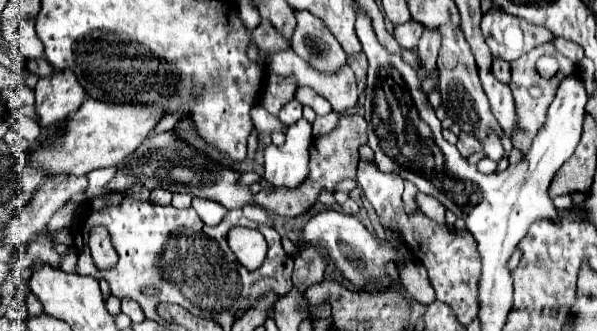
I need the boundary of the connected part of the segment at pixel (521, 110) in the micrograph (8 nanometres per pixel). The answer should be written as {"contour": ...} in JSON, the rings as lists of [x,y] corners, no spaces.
{"contour":[[[536,49],[516,61],[510,63],[512,67],[512,79],[510,79],[510,89],[512,89],[512,95],[514,95],[514,103],[516,103],[516,115],[518,121],[516,121],[516,133],[512,135],[512,145],[516,149],[520,149],[522,153],[528,153],[538,129],[542,127],[542,123],[546,121],[546,111],[548,111],[548,105],[552,103],[552,97],[556,95],[556,89],[558,89],[558,83],[560,83],[560,75],[556,73],[554,77],[546,79],[542,75],[538,75],[536,71],[536,59],[540,57],[540,53],[536,53]]]}

